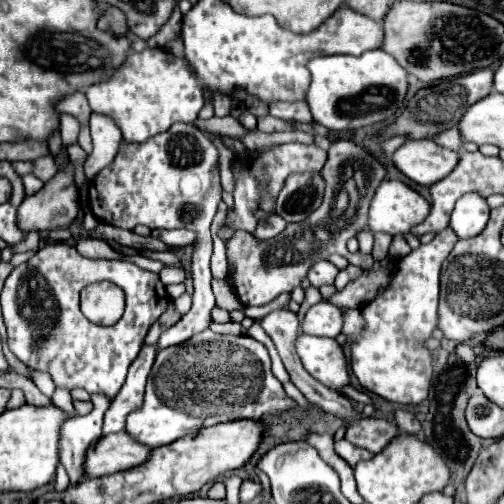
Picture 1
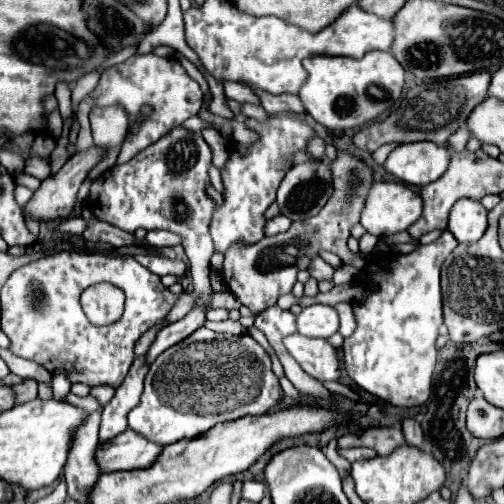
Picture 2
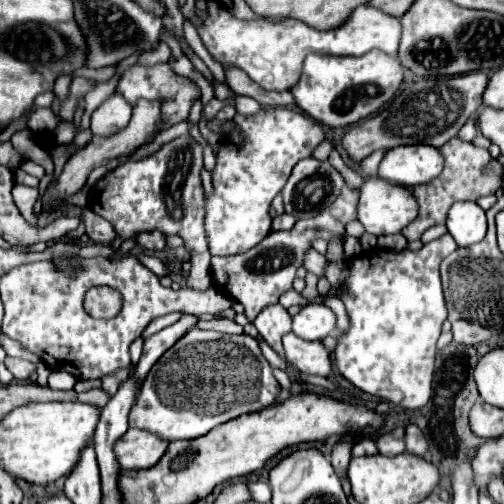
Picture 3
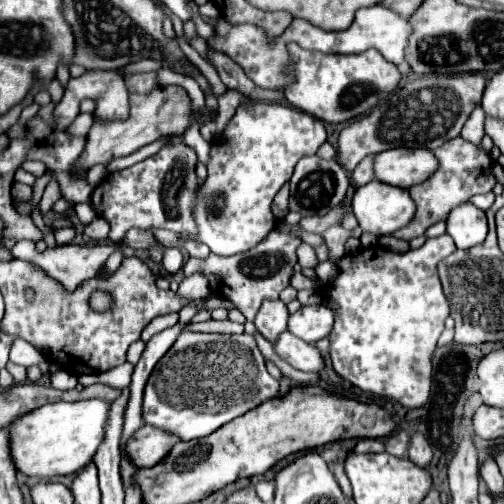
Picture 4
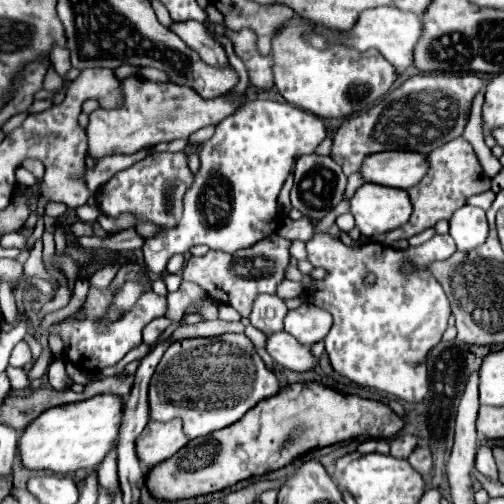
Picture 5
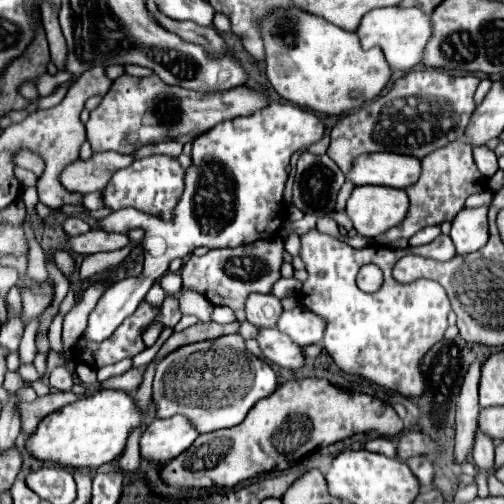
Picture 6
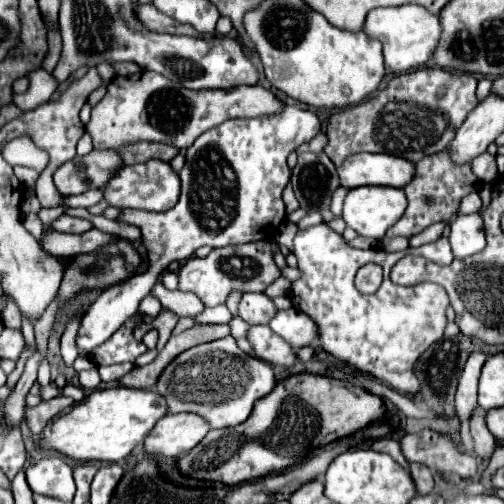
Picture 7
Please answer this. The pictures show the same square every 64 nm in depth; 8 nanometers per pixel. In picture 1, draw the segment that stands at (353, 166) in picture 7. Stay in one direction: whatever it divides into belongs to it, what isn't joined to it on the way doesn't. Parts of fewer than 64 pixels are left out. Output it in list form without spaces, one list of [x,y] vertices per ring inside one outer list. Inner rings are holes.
[[[408,140],[394,152],[394,164],[410,180],[422,186],[432,186],[448,176],[460,160],[460,154],[438,146],[434,140]]]

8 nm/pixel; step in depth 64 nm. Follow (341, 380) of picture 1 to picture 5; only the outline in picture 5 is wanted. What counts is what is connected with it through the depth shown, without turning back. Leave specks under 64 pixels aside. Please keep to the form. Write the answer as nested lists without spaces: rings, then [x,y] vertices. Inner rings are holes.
[[[288,332],[272,334],[268,338],[266,350],[280,366],[294,370],[294,372],[308,372],[308,370],[314,370],[314,366],[316,366],[316,358],[312,356],[310,348],[300,344]]]

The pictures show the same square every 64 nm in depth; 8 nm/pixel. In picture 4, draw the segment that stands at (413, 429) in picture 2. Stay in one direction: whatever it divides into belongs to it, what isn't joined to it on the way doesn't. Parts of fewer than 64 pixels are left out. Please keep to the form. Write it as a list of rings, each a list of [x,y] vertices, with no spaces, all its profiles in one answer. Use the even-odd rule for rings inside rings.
[[[414,432],[414,434],[410,436],[408,458],[412,458],[418,466],[428,466],[430,460],[432,460],[432,448],[430,448],[428,440],[426,440],[420,432]]]

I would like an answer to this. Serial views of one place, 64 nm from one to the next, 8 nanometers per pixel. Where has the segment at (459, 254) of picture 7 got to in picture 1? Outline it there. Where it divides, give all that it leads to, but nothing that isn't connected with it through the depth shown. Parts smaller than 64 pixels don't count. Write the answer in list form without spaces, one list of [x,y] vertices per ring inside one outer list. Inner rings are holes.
[[[470,192],[456,202],[450,228],[456,232],[458,238],[472,238],[484,230],[488,216],[490,216],[490,208],[486,204],[486,198],[482,198],[476,192]]]

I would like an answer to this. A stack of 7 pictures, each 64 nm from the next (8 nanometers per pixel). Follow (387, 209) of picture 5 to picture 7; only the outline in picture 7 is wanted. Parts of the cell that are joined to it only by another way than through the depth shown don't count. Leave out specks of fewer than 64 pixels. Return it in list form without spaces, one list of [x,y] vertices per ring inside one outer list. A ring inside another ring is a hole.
[[[360,186],[348,192],[342,218],[346,226],[354,228],[360,236],[380,240],[386,230],[400,220],[406,204],[408,200],[404,190],[388,186]]]

